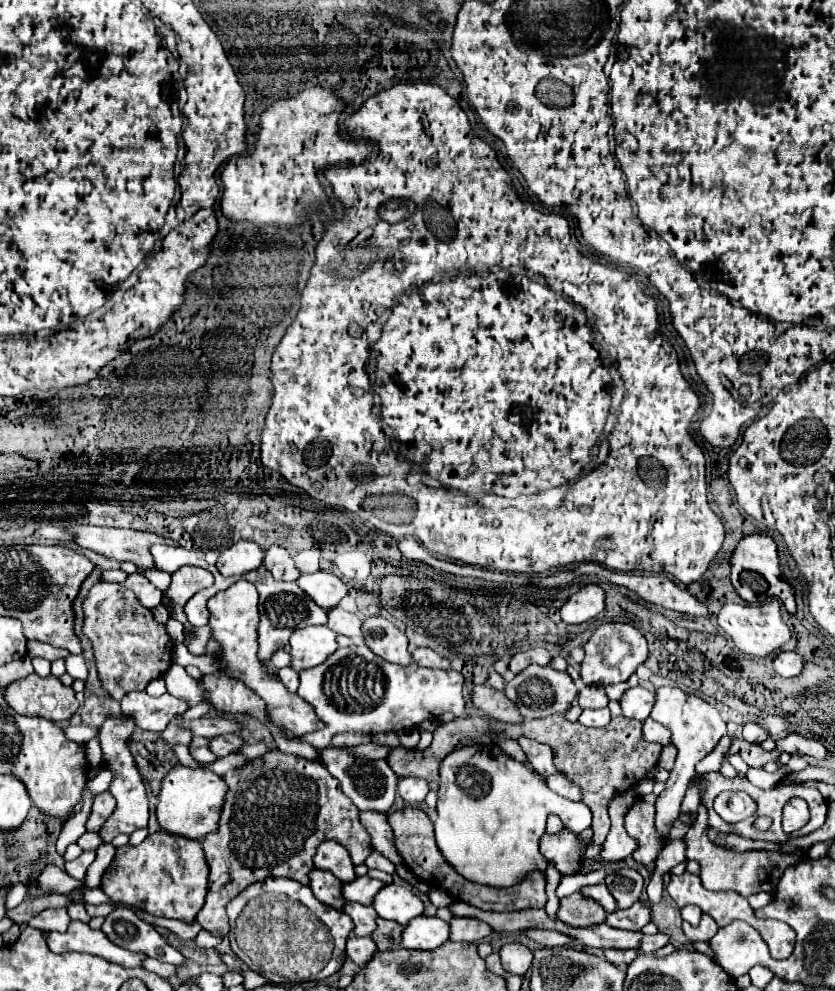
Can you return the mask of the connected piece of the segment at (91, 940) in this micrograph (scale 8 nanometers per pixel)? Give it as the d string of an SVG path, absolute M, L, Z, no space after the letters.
M71 921L65 933L51 931L47 935L47 945L53 953L69 953L69 951L91 953L91 955L107 959L109 963L119 963L121 967L127 967L127 969L143 967L143 959L147 957L135 951L125 951L123 947L111 943L103 935L103 931L99 929L95 931L83 921Z

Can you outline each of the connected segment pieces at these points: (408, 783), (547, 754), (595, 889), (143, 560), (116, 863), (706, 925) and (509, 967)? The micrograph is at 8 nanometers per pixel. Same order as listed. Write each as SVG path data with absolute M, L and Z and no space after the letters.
M403 779L401 783L399 783L399 795L407 801L407 803L419 803L419 801L423 801L425 799L425 795L429 793L429 789L427 789L427 781L423 781L423 779Z
M527 737L519 739L519 745L525 751L527 761L535 767L535 771L539 771L545 777L551 775L551 773L557 773L557 769L553 765L553 751L547 745L537 743L533 739L527 739Z
M605 883L581 887L579 893L585 895L587 899L595 899L595 901L605 909L605 911L617 911L617 903L615 903L615 899L611 897L611 893L609 893L609 889L607 889Z
M73 525L71 531L77 533L77 543L81 547L91 549L115 561L131 561L141 569L155 569L155 561L151 555L151 547L155 543L179 545L169 537L149 531L135 531L135 529Z
M167 831L151 833L139 845L123 845L117 849L115 859L101 879L101 889L113 901L125 901L151 915L179 919L193 923L203 907L207 893L209 867L205 863L203 847L197 839L183 839Z
M701 915L701 923L697 927L693 927L691 923L683 921L683 933L687 935L687 939L691 941L709 941L715 933L717 933L717 923L709 917L709 915Z
M521 943L503 945L499 955L501 955L503 969L507 973L513 973L513 975L525 975L529 965L531 965L531 959L533 959L533 953Z

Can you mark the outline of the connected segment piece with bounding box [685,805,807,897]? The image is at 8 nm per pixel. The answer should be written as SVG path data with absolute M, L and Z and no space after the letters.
M703 805L698 807L695 823L689 827L685 841L687 841L687 859L693 859L701 865L701 881L709 891L737 891L745 897L767 891L773 893L777 889L777 883L783 875L783 871L803 859L807 851L791 851L787 855L785 851L731 851L727 847L719 847L707 839L708 814Z

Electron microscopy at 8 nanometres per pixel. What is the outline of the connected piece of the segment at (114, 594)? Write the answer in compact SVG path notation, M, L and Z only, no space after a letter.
M99 581L91 587L89 597L83 599L83 611L85 611L85 621L83 621L83 633L89 637L93 651L95 651L95 665L97 665L97 673L101 679L103 689L113 697L113 699L123 699L123 695L131 693L131 691L143 691L153 679L161 677L169 665L171 665L171 639L165 631L165 627L159 627L153 617L151 611L145 609L137 597L133 595L133 591L125 589L121 583L105 583Z

